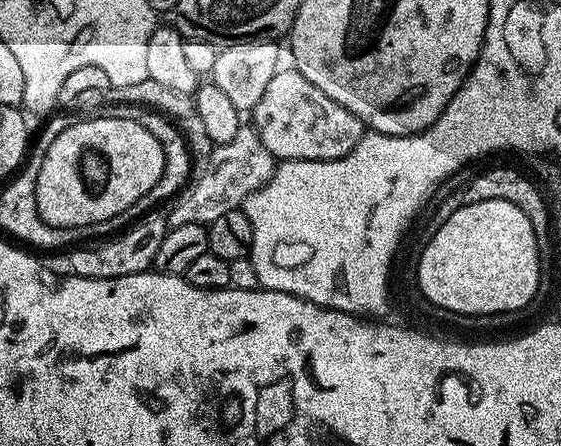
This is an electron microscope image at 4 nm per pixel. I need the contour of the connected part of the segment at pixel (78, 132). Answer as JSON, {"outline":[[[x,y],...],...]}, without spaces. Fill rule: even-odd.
{"outline":[[[91,115],[91,120],[75,119],[64,134],[56,137],[56,142],[48,146],[48,154],[40,162],[40,174],[36,178],[36,206],[40,210],[40,218],[53,228],[83,228],[93,224],[106,224],[118,215],[129,213],[130,208],[164,174],[164,150],[160,150],[160,142],[140,122],[132,122],[128,118],[100,118]]]}

